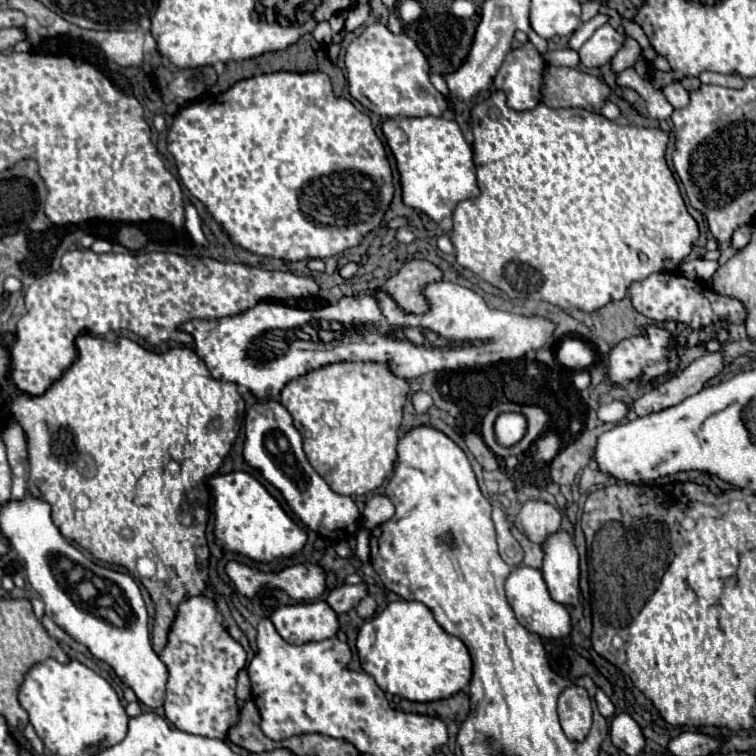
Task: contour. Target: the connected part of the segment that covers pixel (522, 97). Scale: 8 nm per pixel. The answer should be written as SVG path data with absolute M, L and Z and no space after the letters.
M531 41L517 49L511 49L501 65L495 87L507 95L509 107L525 111L533 109L541 101L543 71L547 63Z

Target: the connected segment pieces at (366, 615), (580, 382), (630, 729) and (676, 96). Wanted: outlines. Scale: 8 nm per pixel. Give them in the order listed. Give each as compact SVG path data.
M365 597L365 599L361 599L361 603L357 605L357 615L361 617L361 619L371 619L373 615L375 615L375 609L377 609L377 603L375 603L375 599L373 597Z
M587 370L574 371L572 374L572 381L576 389L578 389L579 391L591 386L591 377Z
M619 713L613 717L609 735L611 735L613 745L619 747L621 751L625 751L627 755L637 755L645 747L645 737L643 737L639 725L627 713Z
M673 81L673 83L665 85L665 87L663 87L663 93L667 95L669 103L671 103L675 109L681 109L681 107L685 107L685 105L689 103L689 93L681 87L679 81Z

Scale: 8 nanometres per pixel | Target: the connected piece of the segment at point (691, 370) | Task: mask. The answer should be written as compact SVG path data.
M707 353L693 363L689 363L677 375L665 379L657 387L649 389L643 397L633 403L633 411L643 417L653 411L663 411L681 403L683 399L699 393L703 383L715 377L723 369L723 355L721 353Z

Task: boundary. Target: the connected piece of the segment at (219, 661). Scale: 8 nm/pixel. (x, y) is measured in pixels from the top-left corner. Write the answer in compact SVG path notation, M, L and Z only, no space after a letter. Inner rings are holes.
M191 597L179 605L169 643L159 657L169 669L165 699L167 719L181 731L225 739L227 729L235 725L239 717L235 683L239 669L245 667L247 655L223 627L223 615L211 597Z

